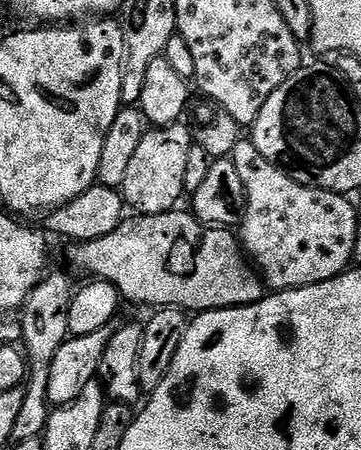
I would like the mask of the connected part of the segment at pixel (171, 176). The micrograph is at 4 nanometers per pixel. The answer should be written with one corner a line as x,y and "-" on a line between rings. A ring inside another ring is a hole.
176,124
162,128
148,129
147,135
137,146
137,153
121,187
124,203
140,215
168,214
185,198
185,180
191,159
193,130
190,125

